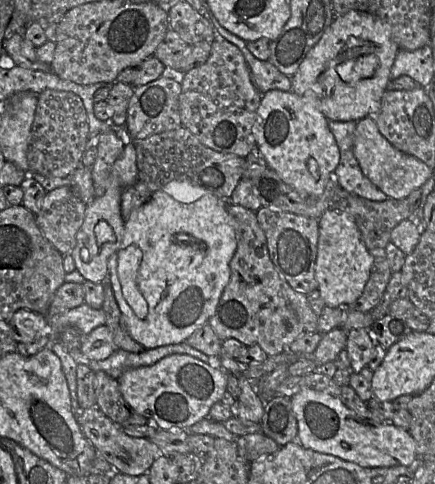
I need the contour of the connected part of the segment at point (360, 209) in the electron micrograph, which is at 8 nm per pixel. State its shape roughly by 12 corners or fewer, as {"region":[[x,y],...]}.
{"region":[[334,190],[329,209],[353,219],[368,250],[385,249],[413,216],[407,198],[378,202]]}

